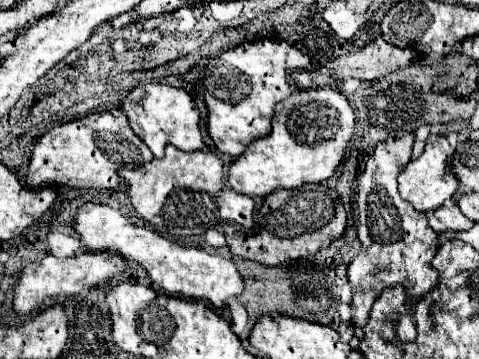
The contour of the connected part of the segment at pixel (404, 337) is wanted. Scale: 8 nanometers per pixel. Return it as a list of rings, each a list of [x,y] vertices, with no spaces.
[[[413,311],[407,313],[407,317],[399,319],[397,325],[397,333],[401,341],[413,341],[415,339],[415,319],[413,319]]]

